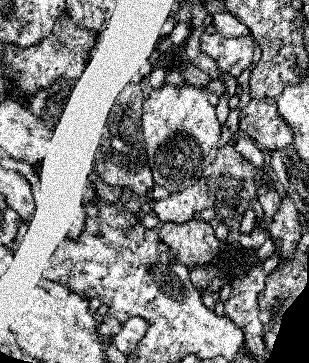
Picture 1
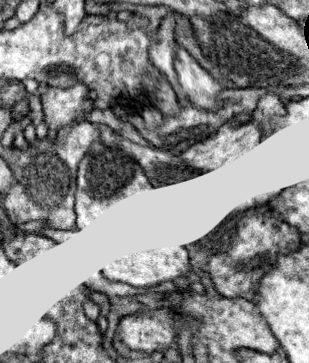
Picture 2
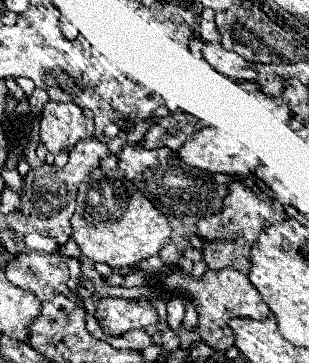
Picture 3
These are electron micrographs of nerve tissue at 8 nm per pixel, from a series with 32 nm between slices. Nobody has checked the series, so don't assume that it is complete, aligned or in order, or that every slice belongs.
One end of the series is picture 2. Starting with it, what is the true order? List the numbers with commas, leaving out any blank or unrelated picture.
2, 3, 1

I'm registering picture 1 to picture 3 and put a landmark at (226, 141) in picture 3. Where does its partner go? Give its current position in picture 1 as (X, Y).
(14, 138)

